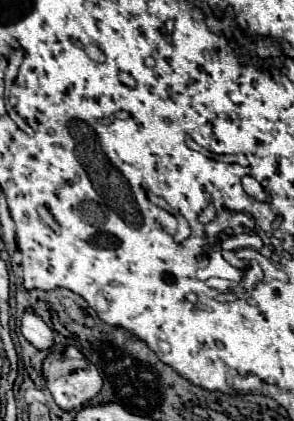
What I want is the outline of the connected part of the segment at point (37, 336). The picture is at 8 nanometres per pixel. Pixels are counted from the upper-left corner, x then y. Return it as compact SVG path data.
M27 309L21 317L21 335L39 351L47 351L53 347L53 329L47 327L33 309Z

